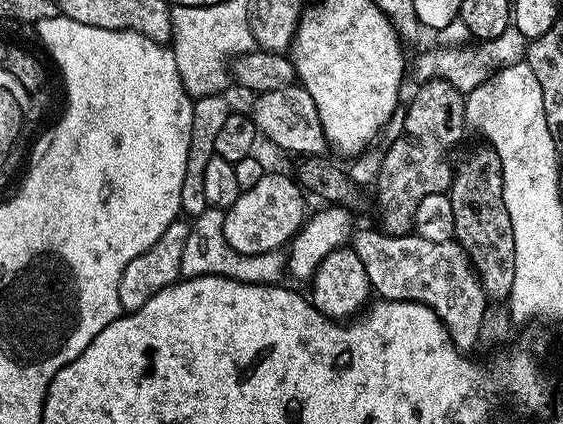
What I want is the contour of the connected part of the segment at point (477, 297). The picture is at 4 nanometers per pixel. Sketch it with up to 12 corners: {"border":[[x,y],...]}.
{"border":[[353,232],[378,299],[428,305],[466,353],[488,304],[454,239]]}

